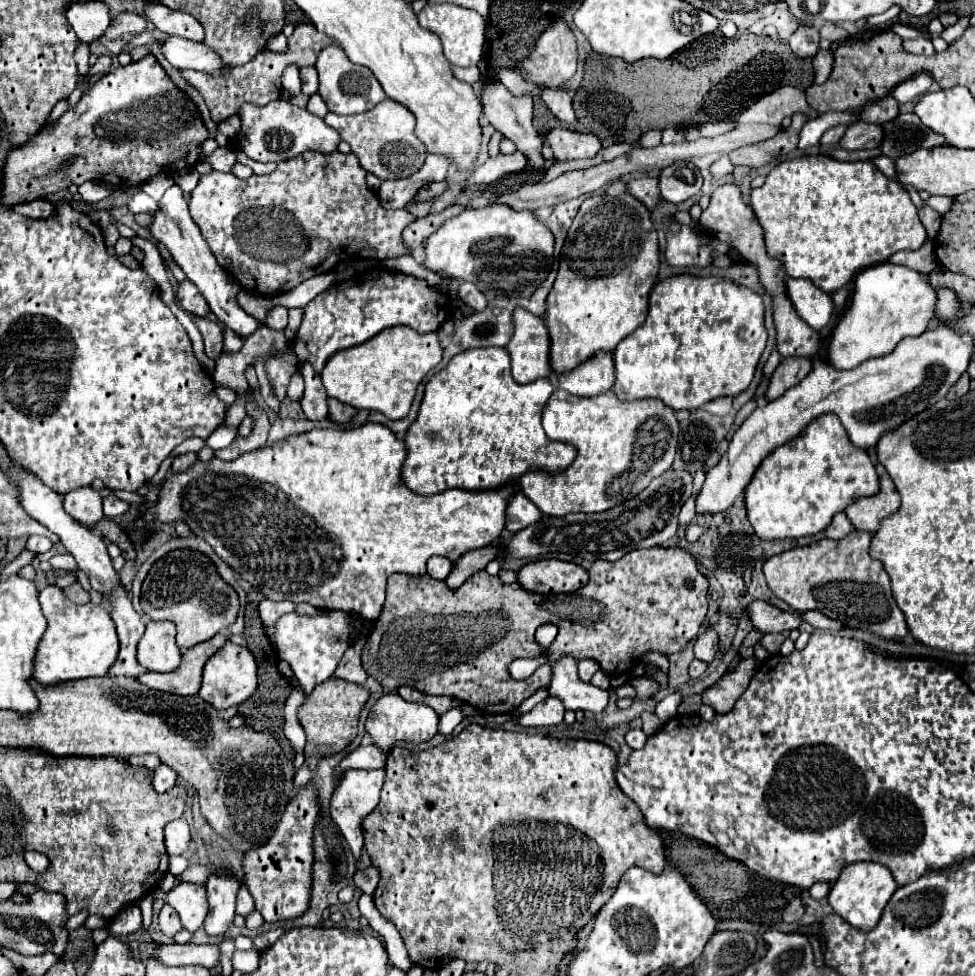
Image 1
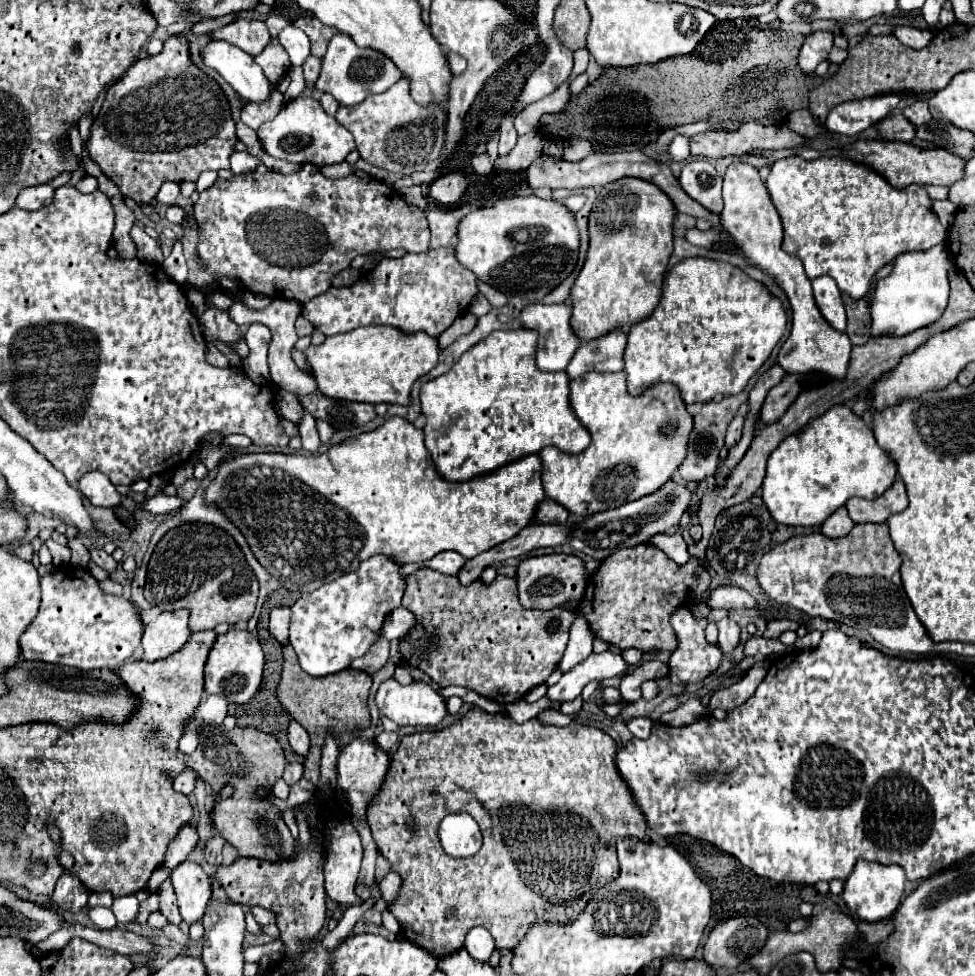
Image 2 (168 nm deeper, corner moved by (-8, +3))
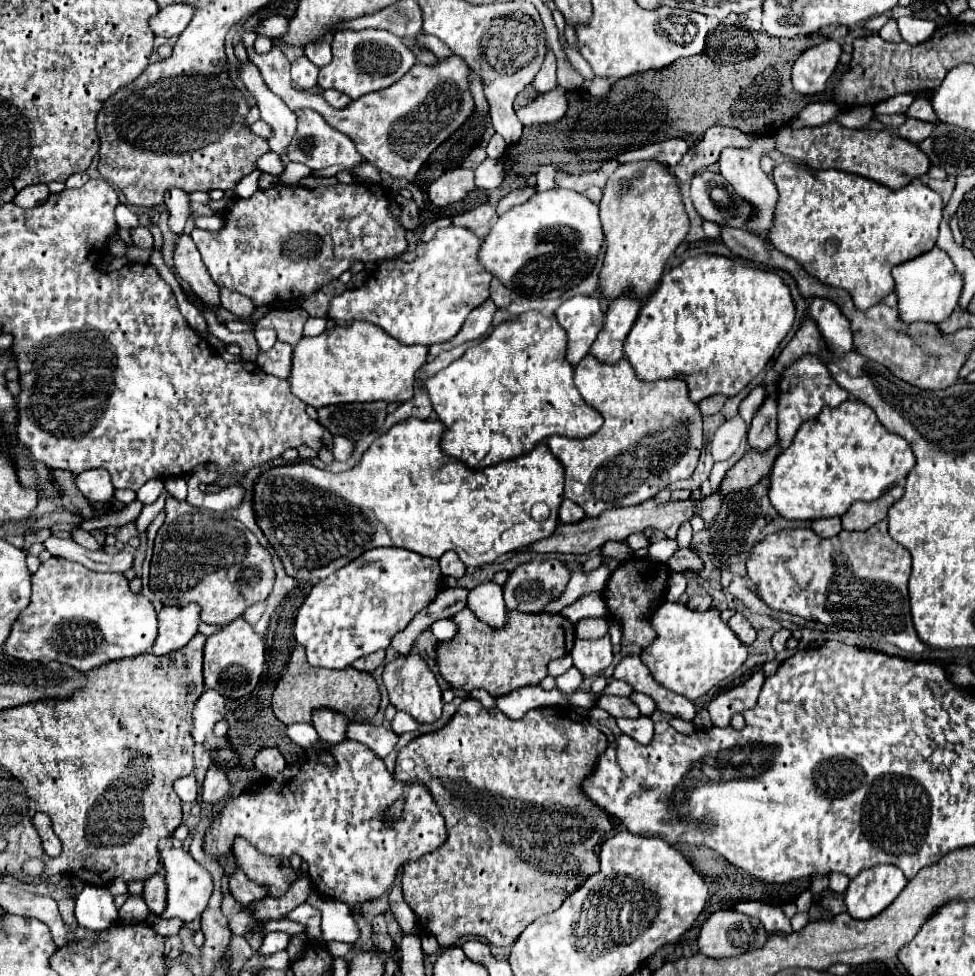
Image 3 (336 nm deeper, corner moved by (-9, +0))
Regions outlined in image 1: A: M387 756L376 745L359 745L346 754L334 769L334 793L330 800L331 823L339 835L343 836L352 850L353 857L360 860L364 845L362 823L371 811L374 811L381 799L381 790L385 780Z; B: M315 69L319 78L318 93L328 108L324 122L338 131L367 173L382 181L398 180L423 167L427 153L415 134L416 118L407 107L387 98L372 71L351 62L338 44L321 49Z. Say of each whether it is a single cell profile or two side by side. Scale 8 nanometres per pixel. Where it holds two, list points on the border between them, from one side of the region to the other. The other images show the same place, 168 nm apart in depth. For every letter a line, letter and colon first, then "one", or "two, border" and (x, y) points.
A: two, border (384, 768), (350, 769), (338, 780), (336, 786)
B: two, border (387, 98), (384, 98), (369, 110), (358, 114), (342, 115), (328, 112)

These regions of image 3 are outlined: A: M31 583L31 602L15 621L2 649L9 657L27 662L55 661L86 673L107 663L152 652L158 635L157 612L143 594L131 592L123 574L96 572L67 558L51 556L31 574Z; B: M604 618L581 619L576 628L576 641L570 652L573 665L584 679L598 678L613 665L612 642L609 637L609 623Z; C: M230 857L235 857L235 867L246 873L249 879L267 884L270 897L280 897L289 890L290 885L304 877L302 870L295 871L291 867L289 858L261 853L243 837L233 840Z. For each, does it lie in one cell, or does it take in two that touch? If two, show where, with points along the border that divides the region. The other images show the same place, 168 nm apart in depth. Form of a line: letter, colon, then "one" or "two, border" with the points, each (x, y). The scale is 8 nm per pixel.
A: one
B: two, border (607, 634), (597, 639), (576, 638)
C: one

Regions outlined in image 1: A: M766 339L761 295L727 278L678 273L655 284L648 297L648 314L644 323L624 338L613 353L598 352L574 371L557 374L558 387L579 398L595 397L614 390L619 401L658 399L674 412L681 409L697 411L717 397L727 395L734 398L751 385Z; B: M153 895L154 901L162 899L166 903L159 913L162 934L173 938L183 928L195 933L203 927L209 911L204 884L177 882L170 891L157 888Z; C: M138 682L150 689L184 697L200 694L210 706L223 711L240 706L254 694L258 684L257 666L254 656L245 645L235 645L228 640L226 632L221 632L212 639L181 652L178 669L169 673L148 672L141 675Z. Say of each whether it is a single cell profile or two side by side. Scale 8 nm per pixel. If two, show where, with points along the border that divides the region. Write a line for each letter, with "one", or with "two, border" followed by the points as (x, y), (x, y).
A: two, border (613, 353), (614, 371), (613, 389)
B: two, border (165, 905), (168, 904), (175, 911), (183, 927)
C: two, border (228, 641), (203, 665), (201, 682), (198, 689), (199, 693)

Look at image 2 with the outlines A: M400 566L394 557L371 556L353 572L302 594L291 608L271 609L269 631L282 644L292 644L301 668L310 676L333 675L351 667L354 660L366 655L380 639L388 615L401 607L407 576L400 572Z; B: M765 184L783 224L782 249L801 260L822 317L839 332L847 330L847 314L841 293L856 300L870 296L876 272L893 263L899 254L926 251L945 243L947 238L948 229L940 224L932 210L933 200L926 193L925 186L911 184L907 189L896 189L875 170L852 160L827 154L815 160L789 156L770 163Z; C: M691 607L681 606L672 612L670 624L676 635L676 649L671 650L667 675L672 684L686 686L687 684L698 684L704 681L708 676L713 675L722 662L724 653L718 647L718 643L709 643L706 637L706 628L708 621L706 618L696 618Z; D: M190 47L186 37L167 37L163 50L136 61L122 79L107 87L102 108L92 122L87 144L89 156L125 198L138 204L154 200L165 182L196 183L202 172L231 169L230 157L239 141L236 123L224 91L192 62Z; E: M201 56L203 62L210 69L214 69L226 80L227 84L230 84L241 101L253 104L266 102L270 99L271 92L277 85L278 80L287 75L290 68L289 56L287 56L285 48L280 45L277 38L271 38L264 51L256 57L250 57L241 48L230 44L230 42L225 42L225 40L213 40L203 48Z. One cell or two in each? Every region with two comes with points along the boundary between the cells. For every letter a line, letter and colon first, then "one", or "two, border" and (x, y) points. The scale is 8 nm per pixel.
A: two, border (289, 608), (288, 625), (289, 641)
B: two, border (811, 281), (816, 277), (829, 275), (841, 292)
C: one
D: one
E: two, border (254, 57), (254, 61), (261, 68), (273, 87)

